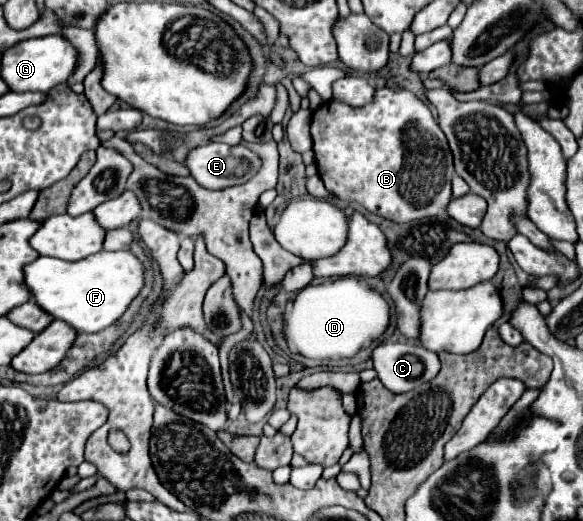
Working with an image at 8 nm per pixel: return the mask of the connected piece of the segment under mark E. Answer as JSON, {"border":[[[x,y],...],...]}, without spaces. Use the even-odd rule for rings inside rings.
{"border":[[[211,142],[207,146],[195,148],[189,154],[187,168],[191,170],[191,176],[197,182],[201,182],[201,186],[219,190],[219,188],[227,188],[227,186],[245,184],[249,178],[253,178],[253,174],[257,174],[257,170],[261,170],[261,158],[253,150],[249,150],[245,144],[229,146],[229,144],[221,144],[221,142]]]}

